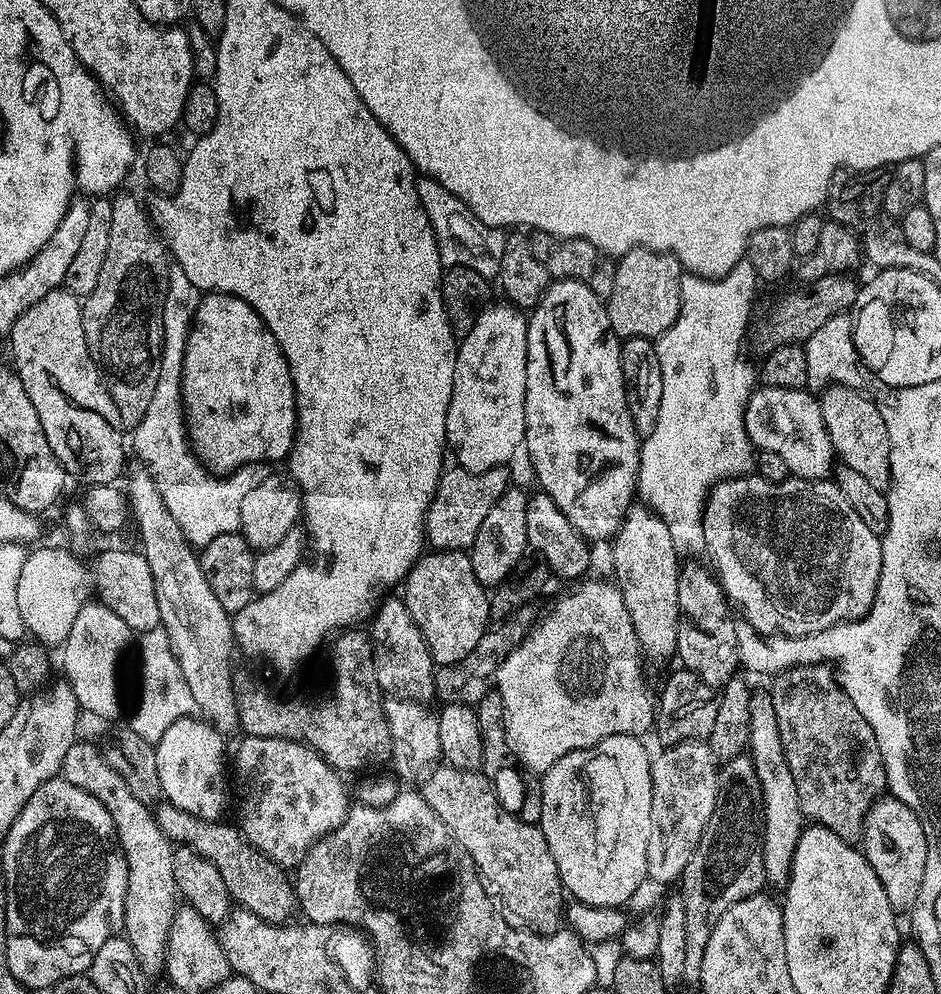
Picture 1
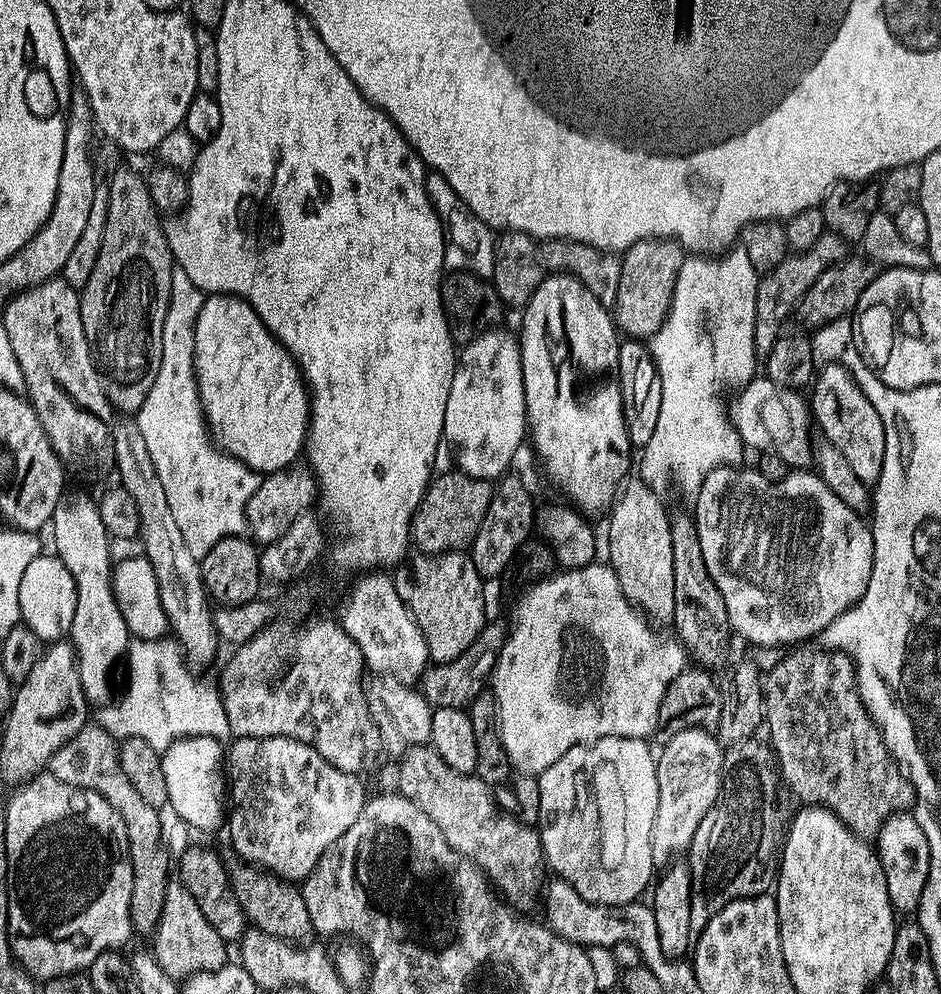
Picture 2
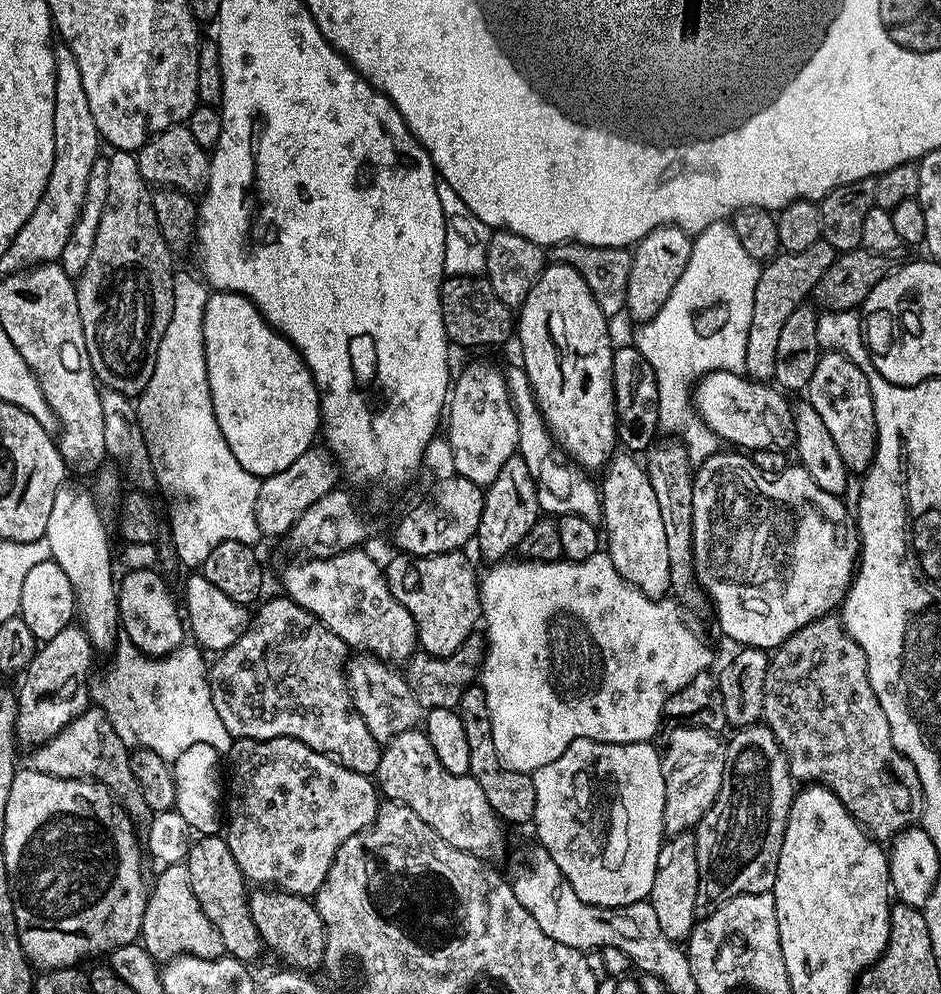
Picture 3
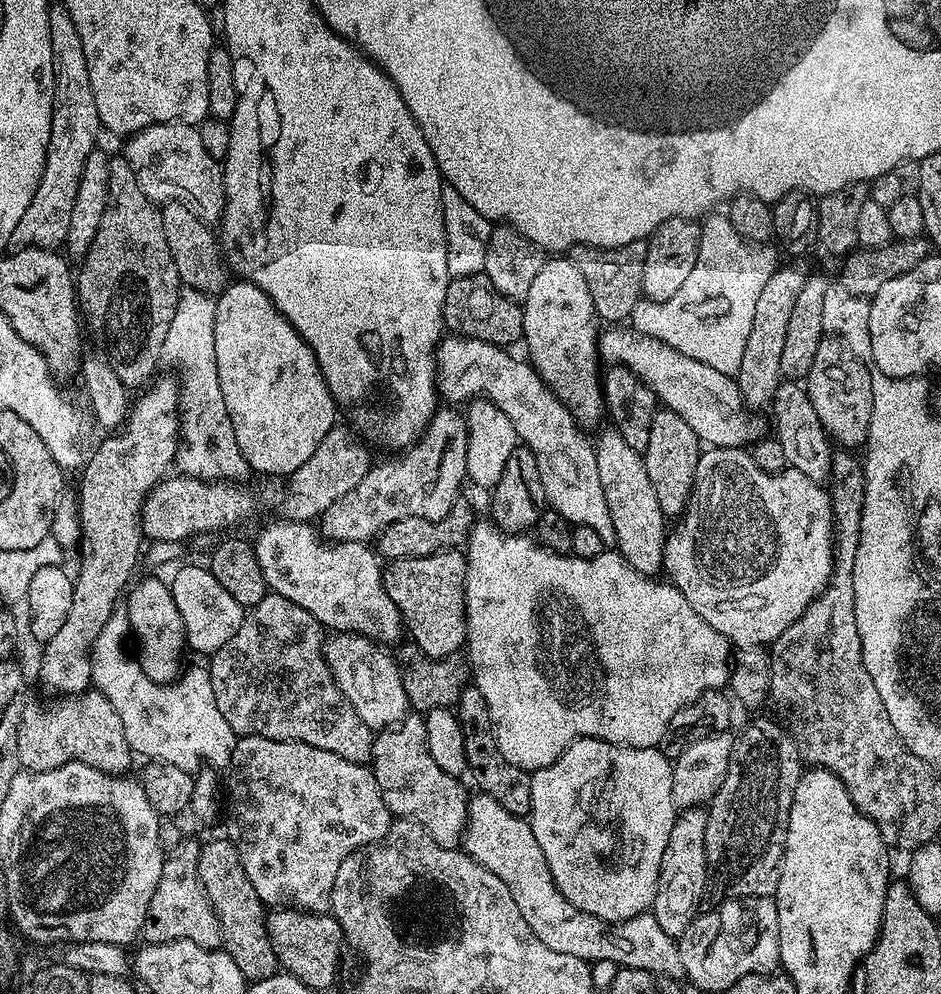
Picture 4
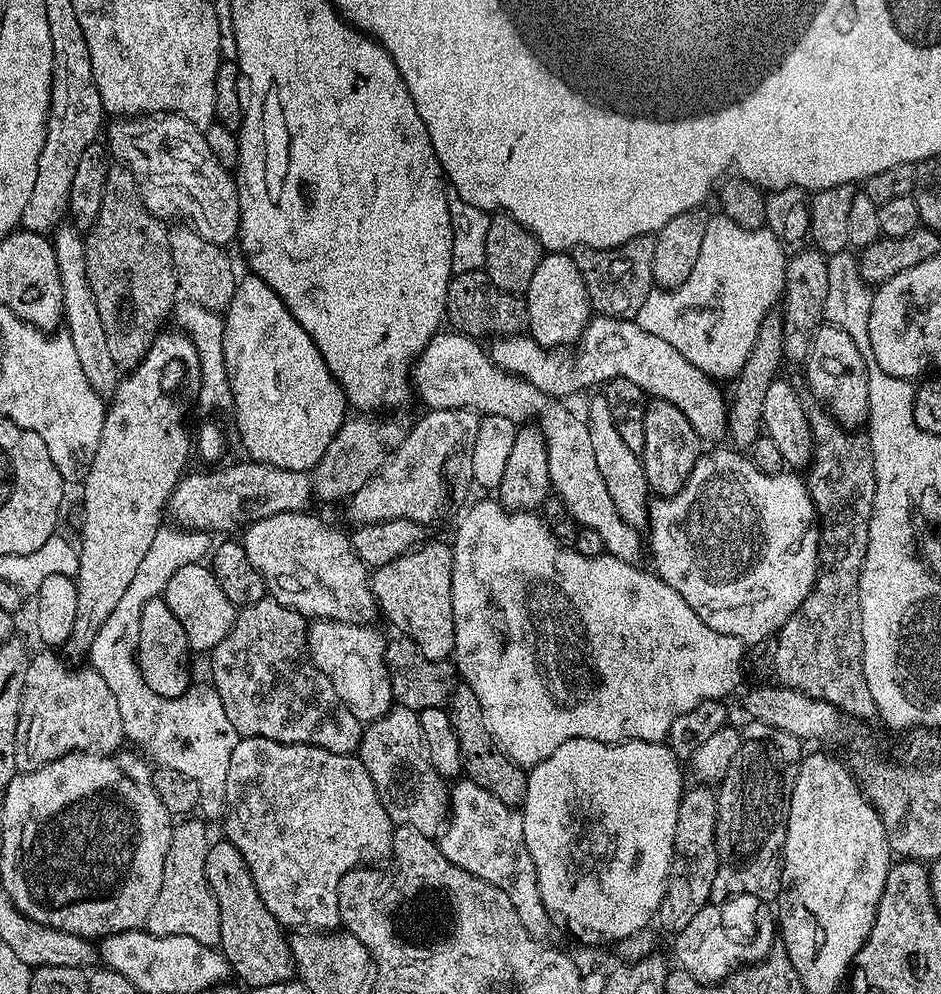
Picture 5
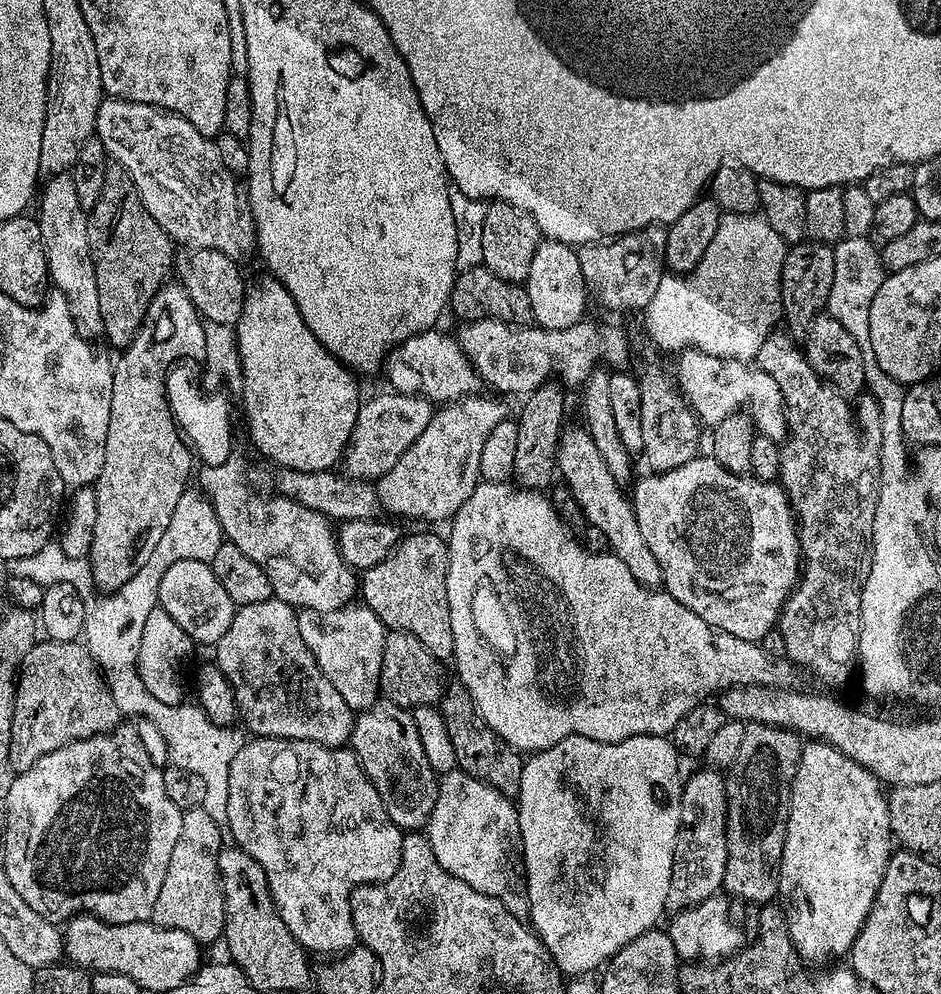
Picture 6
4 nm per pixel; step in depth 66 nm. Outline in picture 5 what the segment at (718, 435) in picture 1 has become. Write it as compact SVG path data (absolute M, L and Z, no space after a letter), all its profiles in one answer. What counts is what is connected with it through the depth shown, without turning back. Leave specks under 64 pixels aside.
M709 215L706 234L702 238L702 251L698 253L698 262L694 262L694 270L690 270L690 278L677 288L652 291L646 302L642 302L642 310L638 310L636 324L650 334L658 334L658 338L666 338L674 350L685 353L700 368L739 370L746 358L750 358L754 338L758 338L764 317L773 311L772 303L775 300L777 303L784 295L788 261L783 246L767 226L743 228L726 215Z

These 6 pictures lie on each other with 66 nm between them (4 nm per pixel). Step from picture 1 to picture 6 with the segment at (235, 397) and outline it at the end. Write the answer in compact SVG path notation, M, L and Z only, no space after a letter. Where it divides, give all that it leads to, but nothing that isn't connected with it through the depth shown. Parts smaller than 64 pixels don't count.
M271 274L263 275L256 276L253 280L251 277L245 283L242 314L234 326L237 354L240 355L241 374L243 376L244 420L248 423L248 436L252 439L253 446L266 459L273 460L271 463L277 468L302 470L303 472L326 472L335 469L341 463L344 449L348 447L348 439L354 430L354 422L358 418L358 410L362 403L360 388L356 385L357 377L352 369L346 367L337 356L330 354L330 350L326 350L326 346L322 346L322 342L318 342L318 338L314 338L314 334L310 334L310 326L306 326L306 322L302 322L302 314L298 314L298 306L294 302L294 298L290 298L290 290L286 290L286 286L282 286L282 282L278 282L278 278L274 278Z

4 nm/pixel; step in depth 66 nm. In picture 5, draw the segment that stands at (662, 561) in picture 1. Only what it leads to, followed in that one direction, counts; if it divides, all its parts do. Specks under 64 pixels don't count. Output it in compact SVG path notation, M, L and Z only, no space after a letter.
M596 394L596 397L589 402L586 419L590 430L590 442L594 449L594 459L597 460L598 471L602 473L602 478L606 482L606 490L610 490L614 507L630 527L643 529L648 523L650 489L643 470L641 453L630 450L630 446L626 446L626 441L619 436L618 429L614 427L614 418L610 414L610 402L606 402L604 395Z

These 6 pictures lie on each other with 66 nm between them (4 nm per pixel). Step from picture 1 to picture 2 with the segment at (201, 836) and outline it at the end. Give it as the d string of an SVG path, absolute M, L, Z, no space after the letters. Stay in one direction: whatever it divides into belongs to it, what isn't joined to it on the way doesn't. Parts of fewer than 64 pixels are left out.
M233 863L230 868L232 889L242 906L247 923L276 939L304 942L312 932L310 910L306 910L304 893L291 880L281 880L271 872L263 871L251 864Z

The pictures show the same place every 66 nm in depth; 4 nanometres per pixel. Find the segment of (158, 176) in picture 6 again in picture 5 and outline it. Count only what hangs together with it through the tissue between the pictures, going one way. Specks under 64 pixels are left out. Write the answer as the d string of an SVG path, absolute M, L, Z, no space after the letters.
M171 112L116 118L111 123L106 128L106 147L132 171L140 197L152 213L161 218L177 216L177 221L194 229L201 238L221 246L239 237L240 203L233 173L210 154L201 129Z

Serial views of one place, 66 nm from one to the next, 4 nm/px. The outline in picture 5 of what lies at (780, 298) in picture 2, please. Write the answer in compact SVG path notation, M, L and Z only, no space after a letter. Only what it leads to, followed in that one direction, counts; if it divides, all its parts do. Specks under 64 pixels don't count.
M769 314L764 317L758 330L758 338L754 338L754 346L750 350L750 358L738 370L740 376L736 380L736 393L730 396L728 409L727 439L733 440L735 447L740 450L751 449L753 442L762 434L762 401L766 398L766 390L770 382L781 375L780 364L784 359L784 322L779 315Z

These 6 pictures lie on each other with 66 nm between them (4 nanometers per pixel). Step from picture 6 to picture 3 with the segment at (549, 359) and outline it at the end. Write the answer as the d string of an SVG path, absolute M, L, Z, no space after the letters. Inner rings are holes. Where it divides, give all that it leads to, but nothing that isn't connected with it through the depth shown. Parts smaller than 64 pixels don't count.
M713 372L695 381L694 384L696 415L720 437L721 441L727 442L729 445L736 441L736 400L752 400L752 404L756 404L756 412L760 412L760 416L764 416L764 424L768 424L768 432L772 432L772 440L776 440L776 448L787 449L794 440L792 408L790 403L788 404L787 398L789 399L779 387L749 380L747 375L734 372ZM719 388L724 391L724 401L716 400L716 391Z

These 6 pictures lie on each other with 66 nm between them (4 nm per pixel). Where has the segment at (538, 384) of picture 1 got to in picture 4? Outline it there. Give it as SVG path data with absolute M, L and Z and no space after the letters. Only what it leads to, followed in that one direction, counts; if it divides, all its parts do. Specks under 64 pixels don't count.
M567 258L545 259L542 270L538 270L538 278L534 278L530 286L530 294L526 294L522 302L522 344L528 347L527 359L584 430L594 427L606 412L602 376L599 371L596 373L598 317L591 302L590 286L582 280L578 266Z

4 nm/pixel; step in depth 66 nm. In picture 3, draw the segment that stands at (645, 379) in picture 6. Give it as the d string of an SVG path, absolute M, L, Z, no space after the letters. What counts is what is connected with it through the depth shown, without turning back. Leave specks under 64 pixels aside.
M666 436L657 439L648 449L644 465L650 478L654 494L657 495L658 510L661 511L662 526L665 527L666 546L669 547L671 591L685 609L700 610L706 598L696 584L693 570L693 482L694 466L688 448L676 438Z

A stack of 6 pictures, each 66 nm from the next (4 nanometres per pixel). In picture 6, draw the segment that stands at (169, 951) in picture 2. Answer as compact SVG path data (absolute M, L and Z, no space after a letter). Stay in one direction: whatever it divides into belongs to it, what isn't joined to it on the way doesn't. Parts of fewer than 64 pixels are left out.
M201 806L185 808L182 811L182 831L178 833L178 843L170 853L170 866L166 866L166 878L162 882L162 891L158 893L158 902L154 902L151 923L182 930L190 934L202 946L208 946L224 935L224 895L220 885L220 841L221 825L206 814Z

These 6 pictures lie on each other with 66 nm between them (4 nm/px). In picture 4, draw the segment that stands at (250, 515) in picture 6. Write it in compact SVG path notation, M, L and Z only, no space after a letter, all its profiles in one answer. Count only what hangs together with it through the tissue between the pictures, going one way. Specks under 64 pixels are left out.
M281 519L279 523L266 525L254 539L258 566L262 566L269 589L314 614L333 633L353 632L381 646L399 645L405 626L398 606L386 594L377 553L367 543L322 542L319 531L308 522Z

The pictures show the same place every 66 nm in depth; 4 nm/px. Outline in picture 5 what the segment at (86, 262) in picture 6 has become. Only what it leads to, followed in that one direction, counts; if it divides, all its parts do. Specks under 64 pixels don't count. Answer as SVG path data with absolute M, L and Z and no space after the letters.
M64 222L51 233L50 239L54 246L54 258L58 260L58 278L62 278L63 327L70 342L74 342L78 362L90 386L94 386L99 396L111 397L118 383L118 369L114 358L110 358L110 350L106 346L106 330L98 315L98 304L94 302L94 290L90 290L90 278L86 274L85 237L75 224Z

